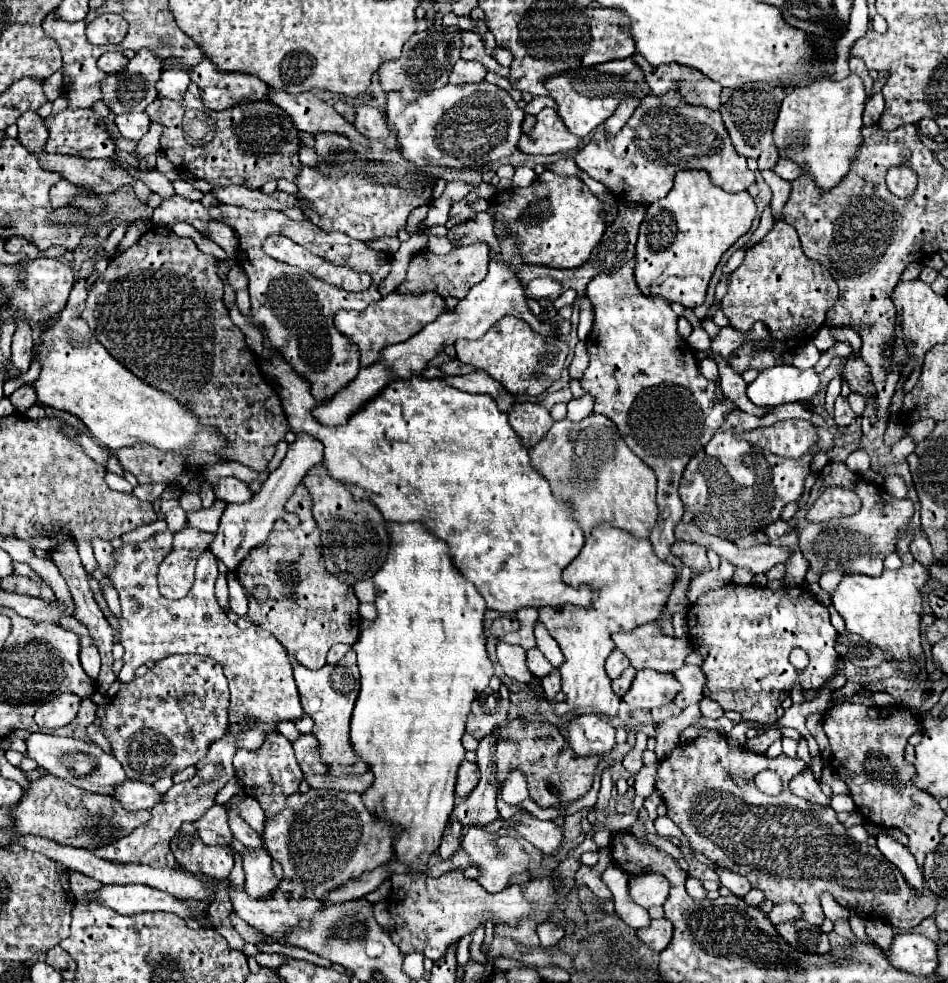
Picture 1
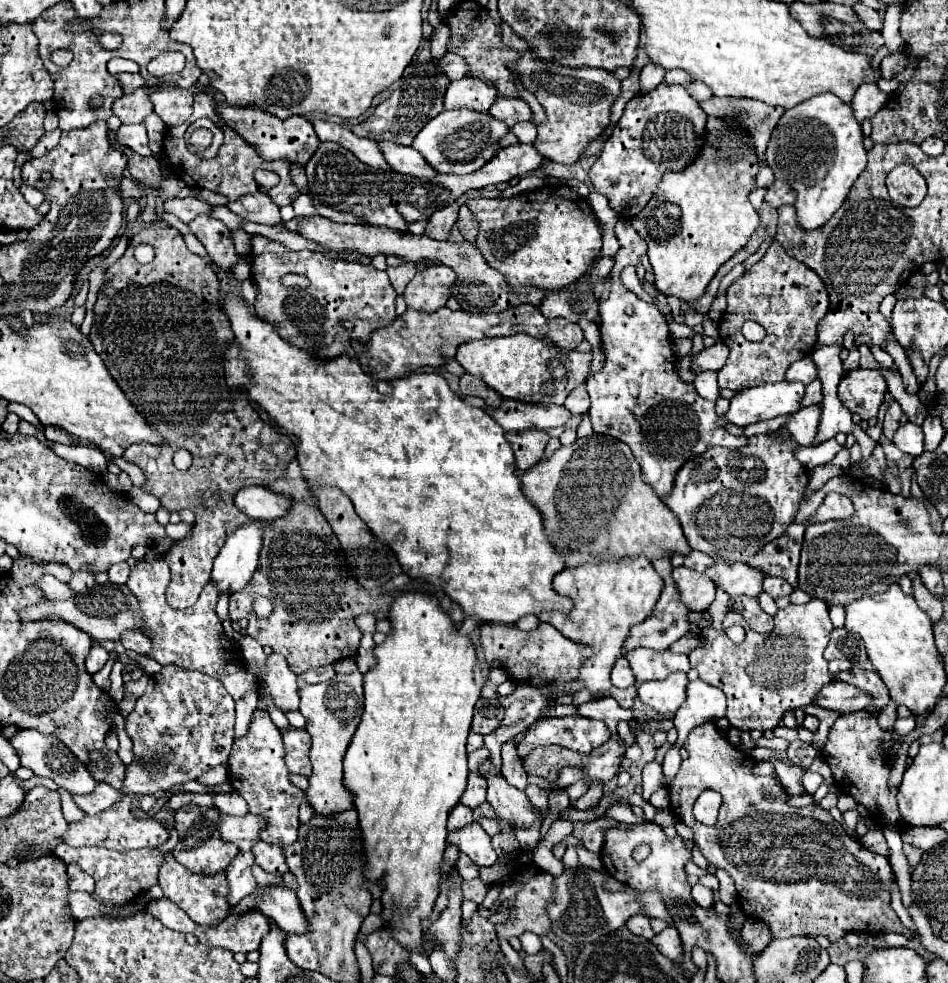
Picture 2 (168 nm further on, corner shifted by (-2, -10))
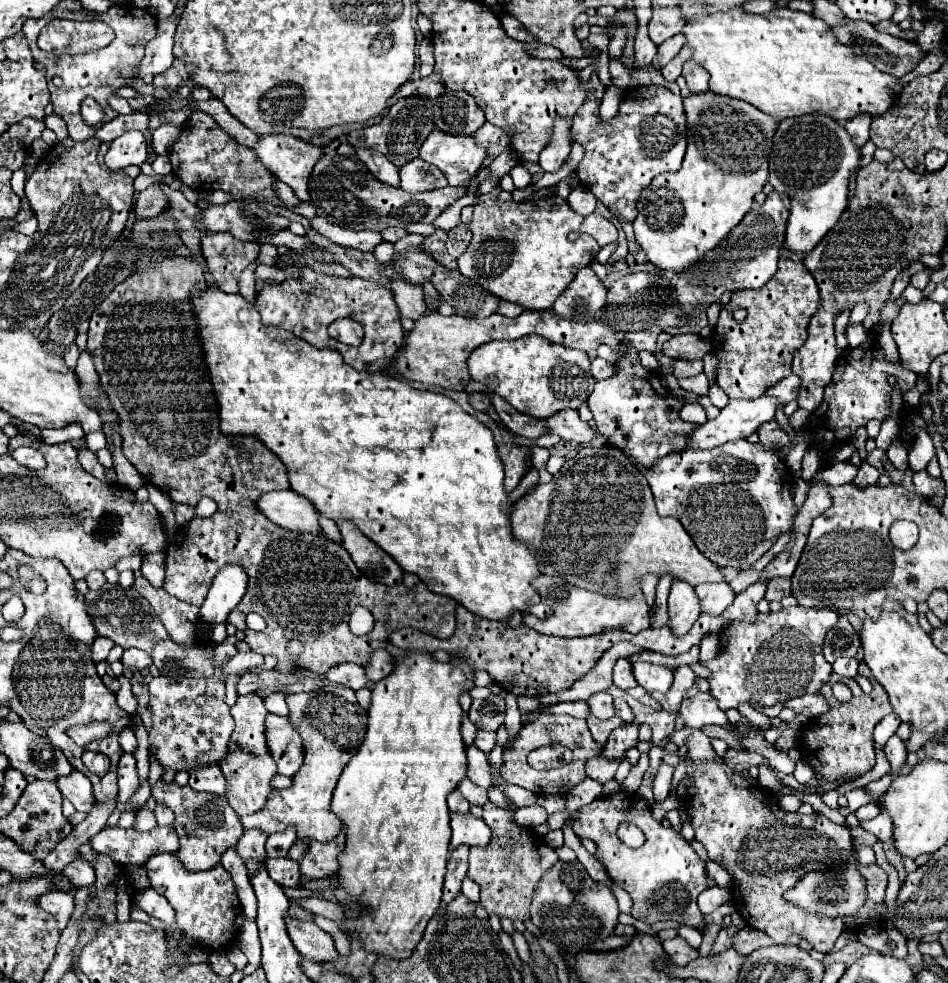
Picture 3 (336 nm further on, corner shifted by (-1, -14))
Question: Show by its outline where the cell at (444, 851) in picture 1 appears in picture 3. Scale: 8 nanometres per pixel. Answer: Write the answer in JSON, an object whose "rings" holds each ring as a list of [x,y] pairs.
{"rings":[[[454,790],[448,796],[448,808],[450,808],[450,812],[456,812],[456,814],[468,814],[470,812],[470,804],[458,794],[458,790]]]}

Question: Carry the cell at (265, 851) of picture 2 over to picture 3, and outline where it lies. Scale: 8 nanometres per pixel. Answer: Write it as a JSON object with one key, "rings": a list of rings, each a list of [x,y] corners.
{"rings":[[[268,858],[266,860],[266,870],[268,870],[268,876],[280,886],[296,888],[298,882],[300,882],[298,862],[296,860],[290,860],[290,858]]]}

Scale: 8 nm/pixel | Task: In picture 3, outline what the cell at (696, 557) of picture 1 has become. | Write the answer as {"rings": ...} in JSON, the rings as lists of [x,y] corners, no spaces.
{"rings":[[[674,580],[672,590],[668,596],[668,612],[670,612],[670,628],[682,636],[686,634],[692,624],[700,616],[700,598],[694,592],[694,586],[690,586],[684,580]]]}

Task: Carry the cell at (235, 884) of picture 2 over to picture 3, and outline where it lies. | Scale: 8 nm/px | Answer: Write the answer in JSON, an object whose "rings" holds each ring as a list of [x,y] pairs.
{"rings":[[[248,830],[244,834],[244,838],[238,842],[236,846],[236,854],[246,862],[250,858],[254,860],[264,860],[268,858],[266,852],[264,852],[264,842],[266,842],[266,834],[262,834],[260,830]]]}

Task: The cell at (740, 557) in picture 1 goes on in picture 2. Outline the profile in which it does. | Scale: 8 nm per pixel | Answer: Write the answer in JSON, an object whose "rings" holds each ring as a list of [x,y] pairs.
{"rings":[[[719,560],[713,568],[705,570],[707,578],[715,586],[721,586],[729,596],[759,596],[761,594],[761,584],[763,584],[763,574],[757,568],[751,568],[743,562],[725,562]]]}

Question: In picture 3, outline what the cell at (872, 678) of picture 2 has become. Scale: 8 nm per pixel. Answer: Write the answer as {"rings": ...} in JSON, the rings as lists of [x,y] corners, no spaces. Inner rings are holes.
{"rings":[[[864,662],[860,664],[860,676],[870,678],[870,682],[874,686],[874,690],[870,694],[864,694],[854,678],[842,678],[838,674],[832,674],[832,678],[820,690],[820,694],[824,694],[828,698],[828,702],[830,702],[830,714],[824,714],[816,722],[808,722],[802,728],[804,730],[800,734],[802,750],[804,750],[802,758],[806,758],[806,762],[810,760],[816,776],[822,778],[822,780],[830,780],[830,776],[838,776],[838,778],[844,778],[846,782],[852,782],[854,778],[866,774],[874,766],[874,740],[872,740],[872,732],[874,732],[874,726],[876,726],[878,720],[892,712],[892,707],[886,690],[876,682],[876,678],[872,676],[870,668]],[[836,682],[842,682],[842,684],[846,684],[850,688],[853,693],[853,699],[849,703],[838,702],[834,698],[832,686]],[[870,706],[878,706],[872,712],[874,720],[870,716]]]}

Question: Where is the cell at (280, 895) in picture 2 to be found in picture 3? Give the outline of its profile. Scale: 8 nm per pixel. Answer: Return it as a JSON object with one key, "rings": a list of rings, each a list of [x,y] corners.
{"rings":[[[286,914],[284,920],[286,920],[288,936],[292,938],[296,950],[302,956],[308,956],[308,958],[320,960],[320,962],[330,962],[338,956],[332,936],[326,934],[324,930],[320,930],[312,920],[310,922],[296,920],[290,914]]]}

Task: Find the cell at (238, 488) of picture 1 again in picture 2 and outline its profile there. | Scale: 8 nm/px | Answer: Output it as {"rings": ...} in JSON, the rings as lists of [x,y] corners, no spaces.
{"rings":[[[249,486],[237,492],[235,506],[253,520],[275,520],[289,514],[293,500],[279,498],[279,494],[265,486]]]}

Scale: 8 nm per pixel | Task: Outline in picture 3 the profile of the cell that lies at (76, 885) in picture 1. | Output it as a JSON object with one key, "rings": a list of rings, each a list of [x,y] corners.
{"rings":[[[84,858],[70,862],[64,868],[64,876],[70,880],[72,888],[82,888],[82,886],[94,884],[94,868]]]}

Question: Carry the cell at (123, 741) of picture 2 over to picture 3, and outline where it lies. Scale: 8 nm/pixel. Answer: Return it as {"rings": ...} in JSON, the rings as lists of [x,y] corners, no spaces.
{"rings":[[[122,754],[120,758],[120,764],[118,764],[118,808],[122,810],[128,810],[124,808],[124,804],[130,800],[130,796],[134,794],[134,790],[138,788],[138,774],[136,774],[136,760],[132,754]]]}

